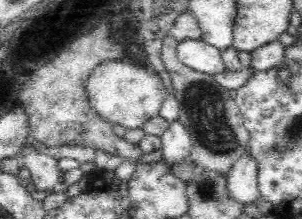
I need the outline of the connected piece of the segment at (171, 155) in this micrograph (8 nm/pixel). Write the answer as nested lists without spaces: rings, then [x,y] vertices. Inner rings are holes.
[[[179,119],[169,123],[168,129],[161,135],[163,159],[169,165],[180,165],[180,161],[187,160],[192,146],[189,131]]]

